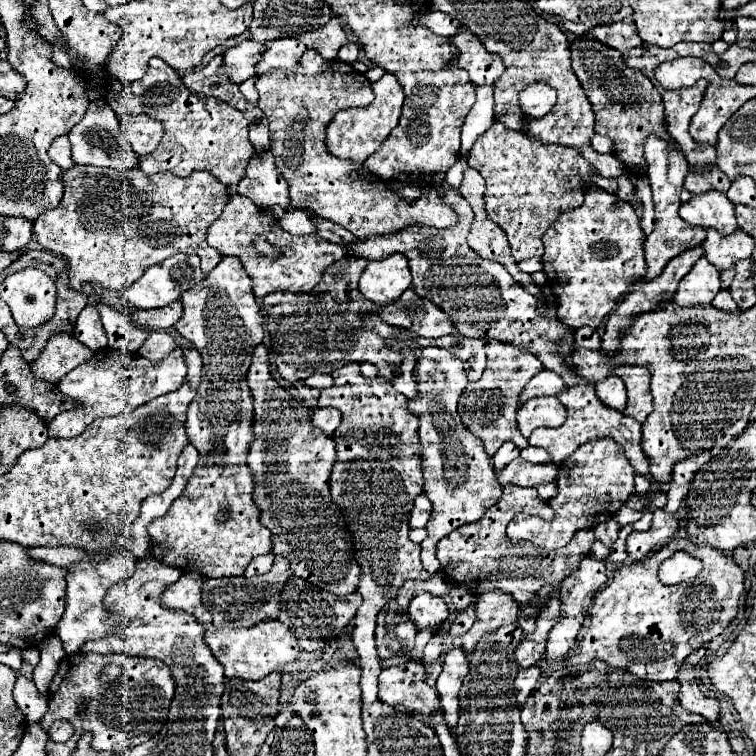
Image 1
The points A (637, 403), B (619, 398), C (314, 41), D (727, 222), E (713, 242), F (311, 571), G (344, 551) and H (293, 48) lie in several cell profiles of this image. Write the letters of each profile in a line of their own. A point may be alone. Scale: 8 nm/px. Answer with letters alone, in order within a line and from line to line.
A
B
C
D
E
F G
H

